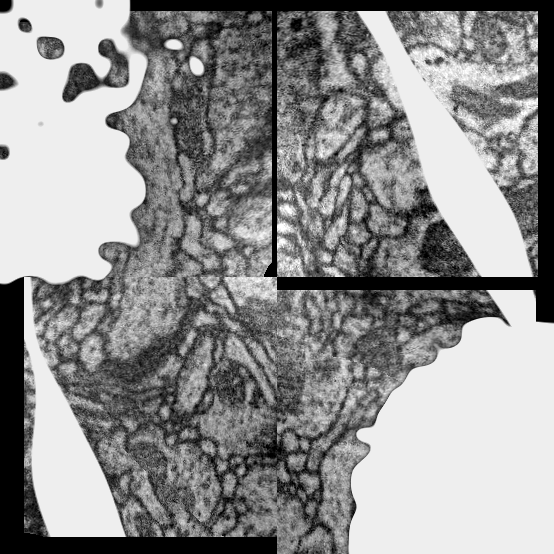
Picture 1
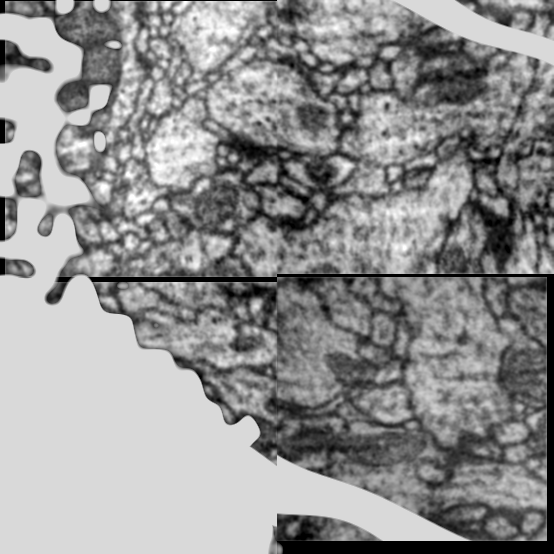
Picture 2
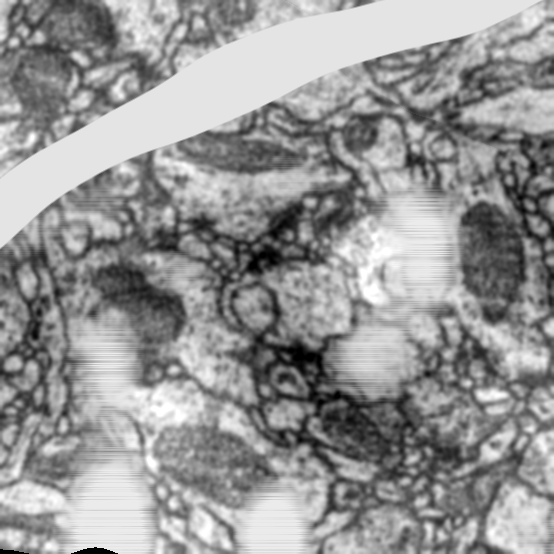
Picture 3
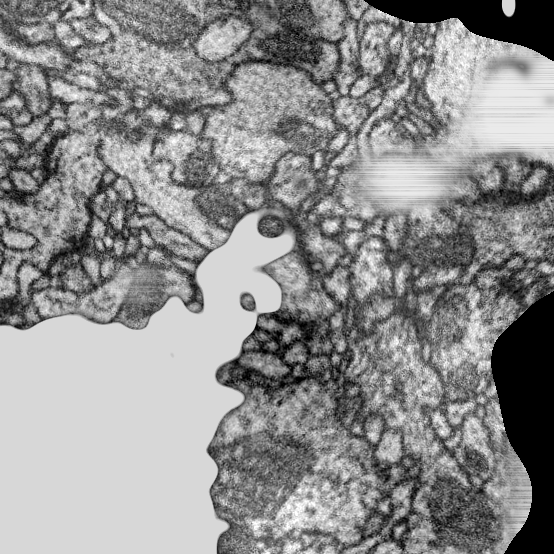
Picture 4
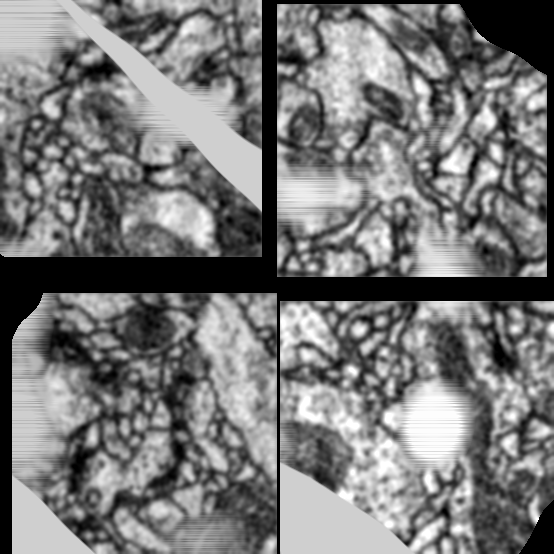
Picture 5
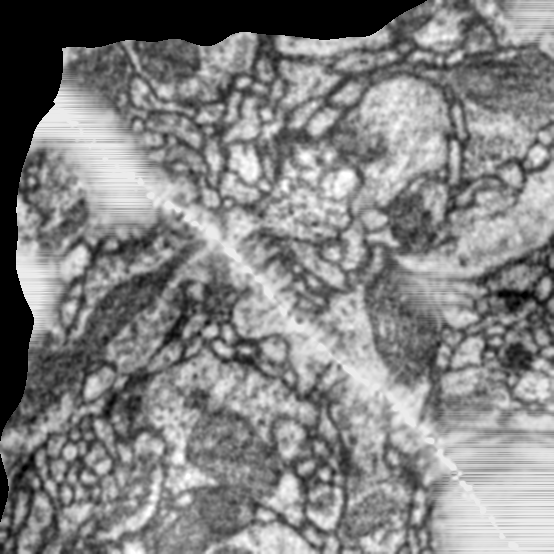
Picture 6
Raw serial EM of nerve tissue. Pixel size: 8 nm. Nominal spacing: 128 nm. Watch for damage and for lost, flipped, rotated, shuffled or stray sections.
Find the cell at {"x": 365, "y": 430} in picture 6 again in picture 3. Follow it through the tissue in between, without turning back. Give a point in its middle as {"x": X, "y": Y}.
{"x": 365, "y": 432}

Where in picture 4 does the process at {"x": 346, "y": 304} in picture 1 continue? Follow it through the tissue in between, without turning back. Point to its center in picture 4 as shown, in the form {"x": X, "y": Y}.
{"x": 76, "y": 279}

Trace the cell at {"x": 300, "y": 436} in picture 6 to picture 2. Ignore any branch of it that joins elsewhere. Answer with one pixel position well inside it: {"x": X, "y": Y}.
{"x": 274, "y": 169}

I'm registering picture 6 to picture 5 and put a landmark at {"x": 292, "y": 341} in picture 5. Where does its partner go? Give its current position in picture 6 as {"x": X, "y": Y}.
{"x": 293, "y": 346}

